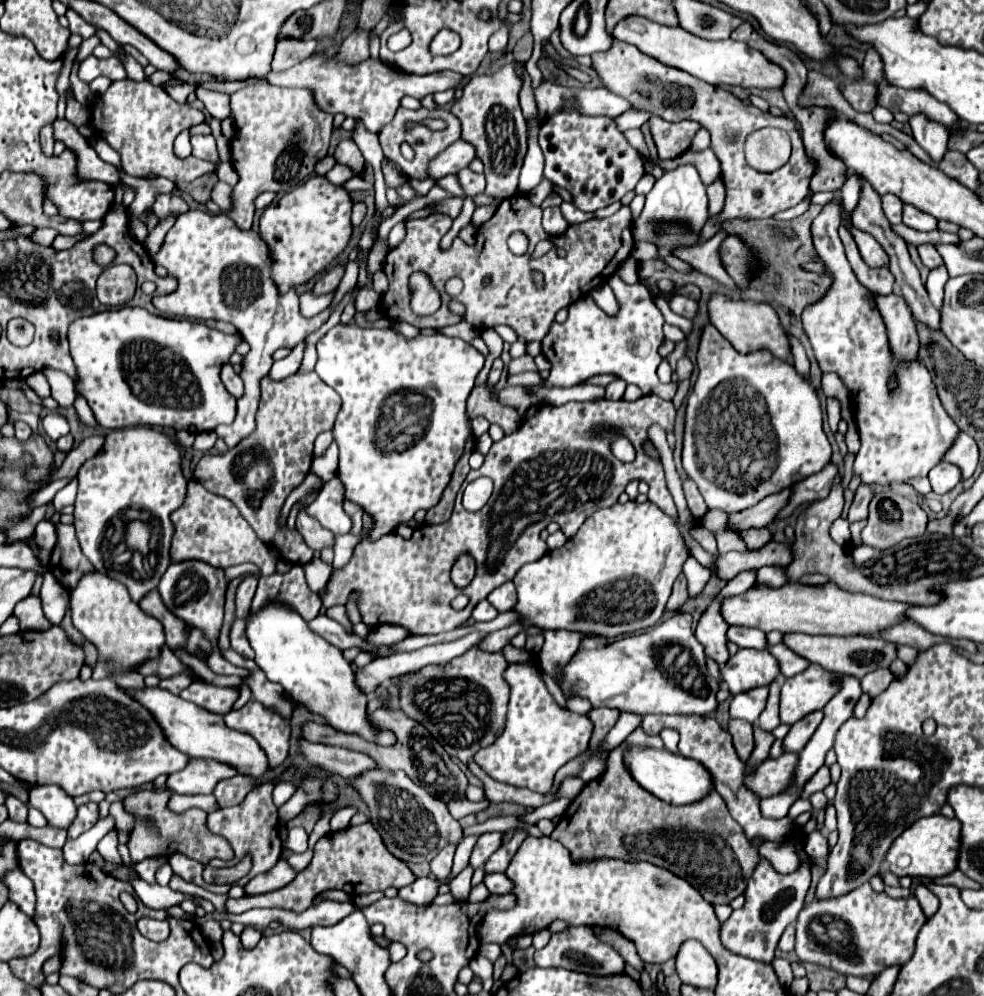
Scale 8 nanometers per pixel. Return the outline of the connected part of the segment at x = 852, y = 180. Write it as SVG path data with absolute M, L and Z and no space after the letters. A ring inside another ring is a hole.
M850 176L842 186L842 202L844 202L846 212L848 212L848 222L850 222L850 214L852 214L854 206L858 204L858 194L860 194L860 178Z

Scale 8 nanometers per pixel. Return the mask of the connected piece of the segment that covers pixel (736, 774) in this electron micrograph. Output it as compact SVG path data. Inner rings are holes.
M648 714L642 720L642 728L646 734L658 734L662 728L674 728L680 732L680 744L678 752L684 758L692 758L700 762L714 778L714 790L724 798L732 818L742 826L744 834L748 840L762 840L762 842L782 842L784 838L790 836L794 824L790 818L782 818L780 822L768 820L760 814L758 806L758 796L752 794L748 788L744 788L744 762L738 758L730 734L718 726L716 720L706 718L706 716L656 716Z

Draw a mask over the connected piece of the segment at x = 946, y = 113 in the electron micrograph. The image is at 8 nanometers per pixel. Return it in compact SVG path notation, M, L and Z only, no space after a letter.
M882 84L880 86L880 94L878 94L878 104L888 108L890 112L906 112L908 116L922 112L926 116L930 116L936 122L942 122L944 126L952 128L952 134L960 134L962 130L954 128L958 126L958 118L954 116L954 112L946 106L940 104L938 100L932 100L932 96L928 96L928 92L924 90L916 90L916 92L908 92L890 84Z

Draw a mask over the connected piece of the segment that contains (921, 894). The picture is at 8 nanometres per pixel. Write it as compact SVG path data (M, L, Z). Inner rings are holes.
M918 886L916 888L916 898L920 902L920 906L924 908L924 916L930 918L932 914L936 914L938 906L940 906L940 900L926 888L926 886Z

